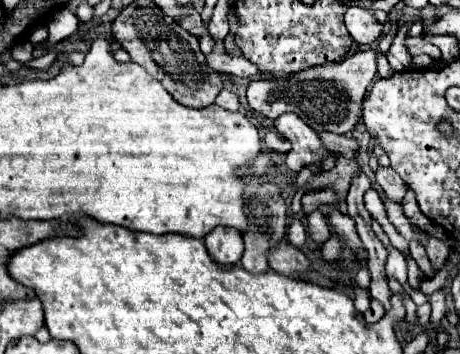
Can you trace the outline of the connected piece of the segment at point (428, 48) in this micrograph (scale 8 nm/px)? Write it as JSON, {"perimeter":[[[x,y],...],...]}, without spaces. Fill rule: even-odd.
{"perimeter":[[[418,36],[418,38],[406,38],[406,48],[408,52],[414,56],[414,54],[428,54],[432,56],[434,60],[440,60],[440,50],[438,46],[434,46],[428,38],[424,36]]]}

